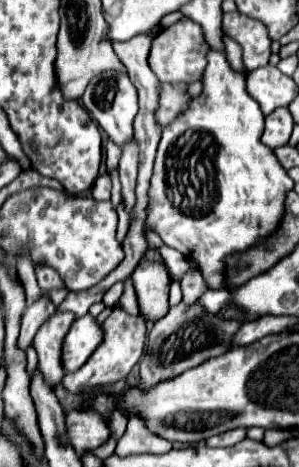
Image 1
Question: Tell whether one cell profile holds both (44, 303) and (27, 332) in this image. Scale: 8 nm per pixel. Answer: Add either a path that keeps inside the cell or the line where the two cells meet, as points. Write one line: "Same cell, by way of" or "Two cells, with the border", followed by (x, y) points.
Same cell, by way of (31, 317)

